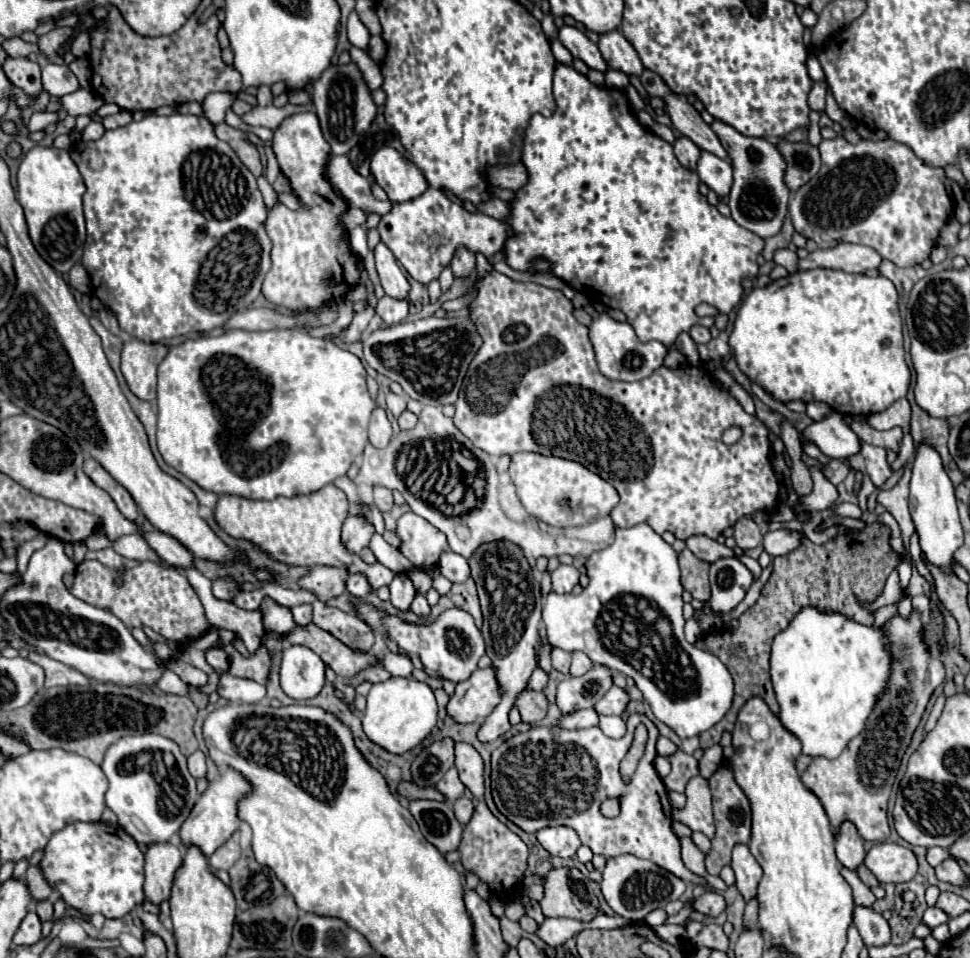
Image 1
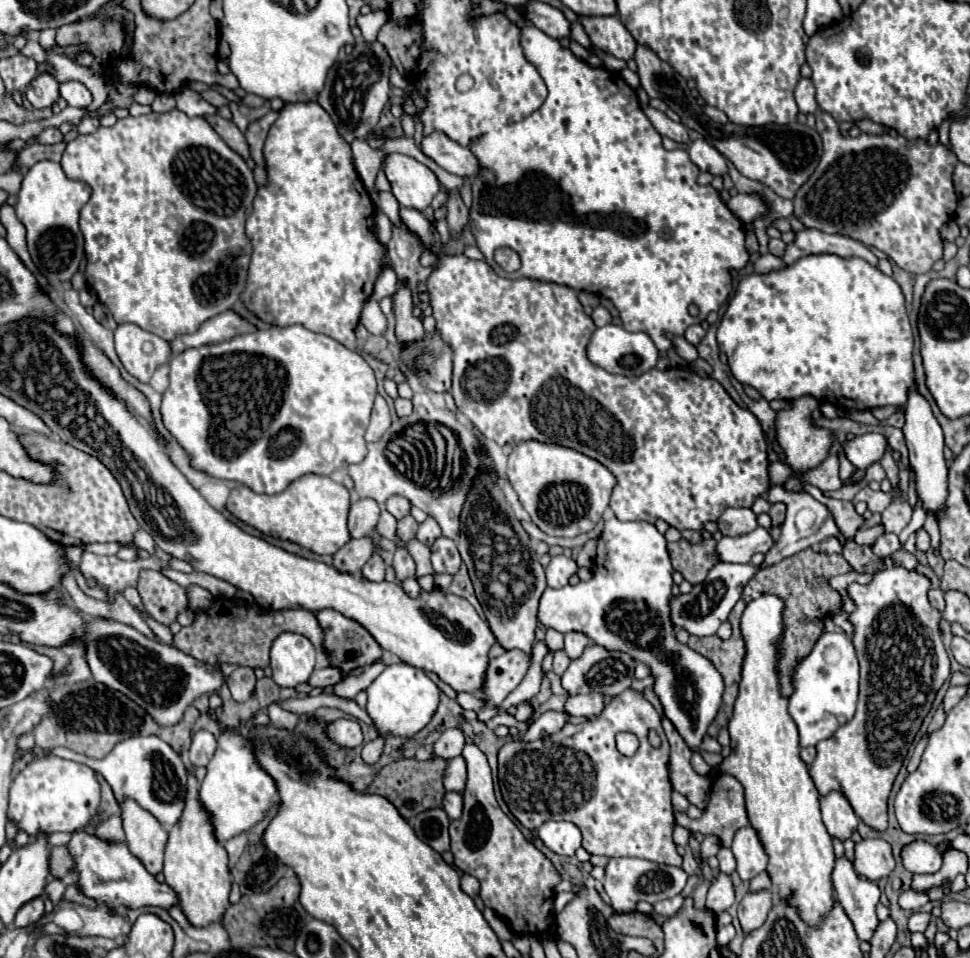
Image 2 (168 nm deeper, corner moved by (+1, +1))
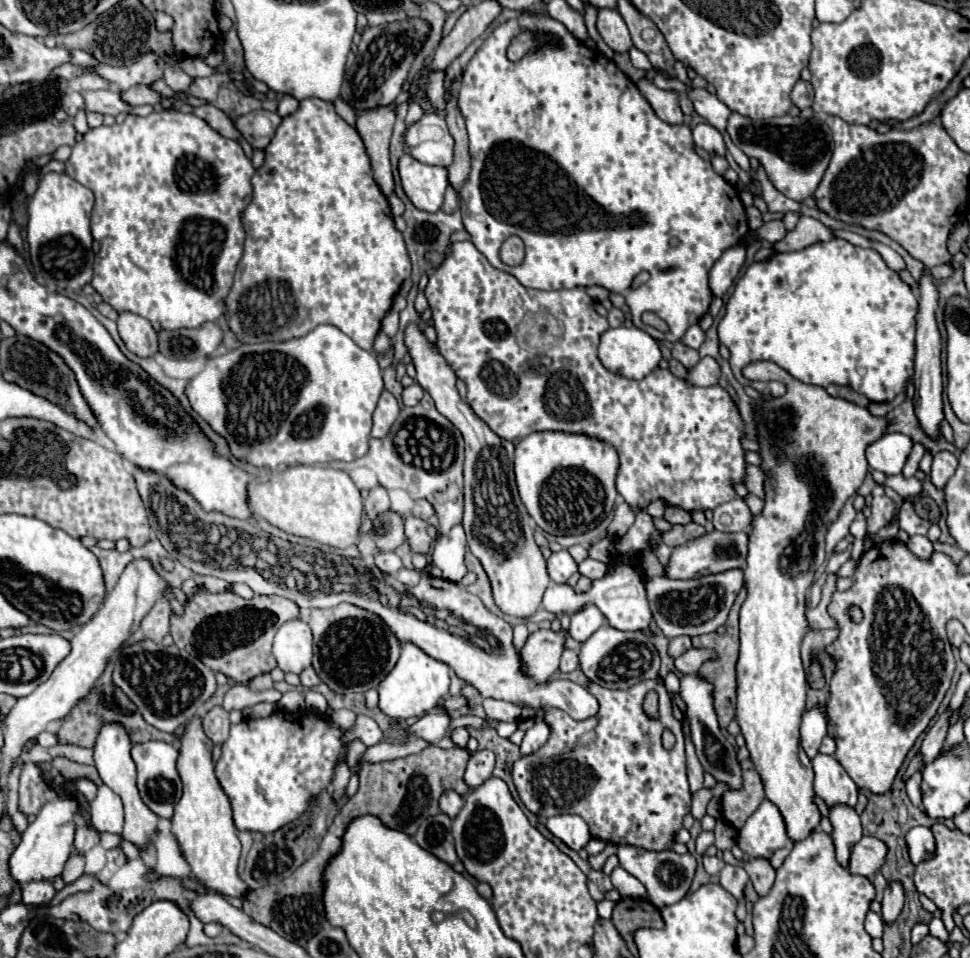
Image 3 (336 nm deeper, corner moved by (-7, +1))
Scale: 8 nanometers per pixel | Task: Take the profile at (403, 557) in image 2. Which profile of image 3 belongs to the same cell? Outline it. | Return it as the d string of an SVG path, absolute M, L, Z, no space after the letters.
M408 516L406 522L404 522L404 532L406 532L406 540L408 540L408 546L414 554L430 554L430 544L432 544L432 538L428 536L426 532L426 522L420 520L420 518L414 518L414 516Z

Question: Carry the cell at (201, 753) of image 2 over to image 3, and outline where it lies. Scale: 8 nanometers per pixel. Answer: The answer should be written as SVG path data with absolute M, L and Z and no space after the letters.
M222 706L212 708L204 718L202 718L202 728L204 734L208 734L208 738L214 744L224 744L228 740L228 728L230 728L230 720L228 720L228 712L222 710Z

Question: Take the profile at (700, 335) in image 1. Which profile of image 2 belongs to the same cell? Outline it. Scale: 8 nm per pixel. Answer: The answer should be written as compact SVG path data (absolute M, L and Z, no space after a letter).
M696 324L696 326L690 326L690 328L684 332L684 338L686 338L690 344L694 344L694 346L696 346L696 344L704 338L704 334L706 334L706 332L704 332L704 328L702 328L700 324Z

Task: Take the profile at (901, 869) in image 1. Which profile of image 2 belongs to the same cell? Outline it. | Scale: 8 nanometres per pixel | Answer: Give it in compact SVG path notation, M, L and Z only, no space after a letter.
M868 838L854 844L854 870L872 882L886 878L894 870L894 856L888 842Z

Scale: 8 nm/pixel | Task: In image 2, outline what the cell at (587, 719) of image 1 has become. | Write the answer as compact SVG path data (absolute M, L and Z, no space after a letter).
M544 712L542 716L538 716L538 718L530 724L530 728L528 728L526 734L522 736L522 740L532 742L532 740L546 738L546 736L558 732L566 722L568 722L568 718L566 718L564 712Z

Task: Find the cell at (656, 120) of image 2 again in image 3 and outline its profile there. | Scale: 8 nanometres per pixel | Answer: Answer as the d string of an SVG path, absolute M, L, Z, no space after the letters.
M638 80L636 86L642 92L642 96L650 102L652 110L656 112L656 116L660 120L664 120L668 124L684 124L684 114L678 106L678 94L676 92L660 90L648 80Z

